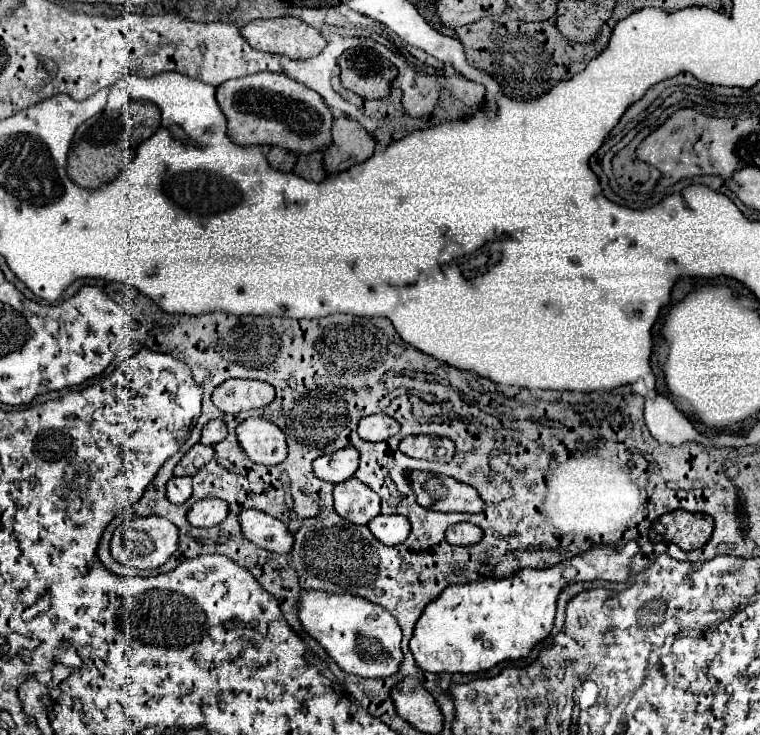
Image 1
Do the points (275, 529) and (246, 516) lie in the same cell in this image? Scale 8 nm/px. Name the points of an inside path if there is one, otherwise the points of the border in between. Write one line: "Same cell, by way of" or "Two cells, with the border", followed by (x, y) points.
Same cell, by way of (261, 528)

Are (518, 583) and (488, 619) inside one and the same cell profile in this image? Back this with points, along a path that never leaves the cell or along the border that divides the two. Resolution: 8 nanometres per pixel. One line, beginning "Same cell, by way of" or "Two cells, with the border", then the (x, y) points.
Same cell, by way of (513, 614)

